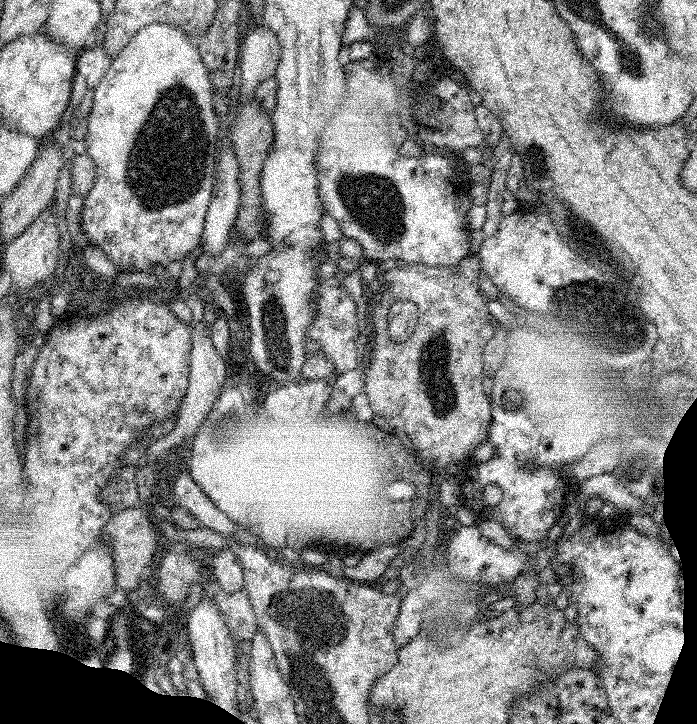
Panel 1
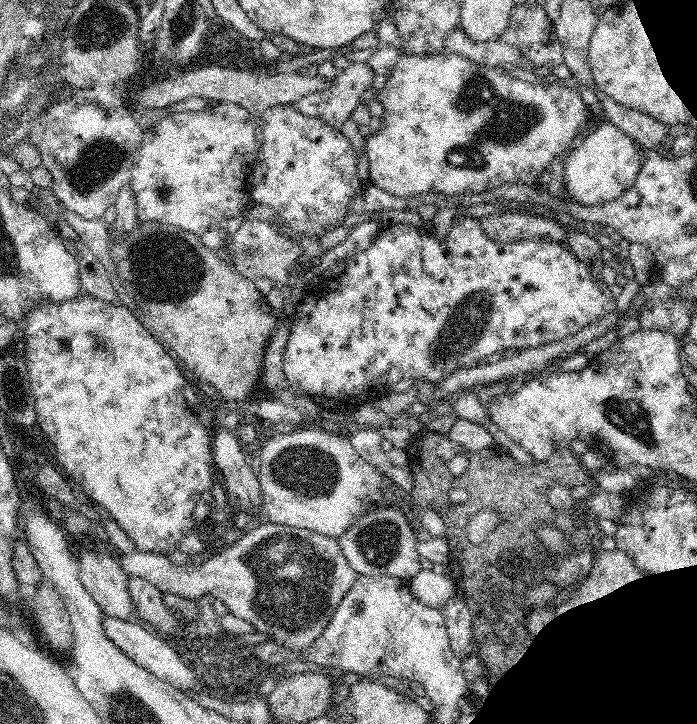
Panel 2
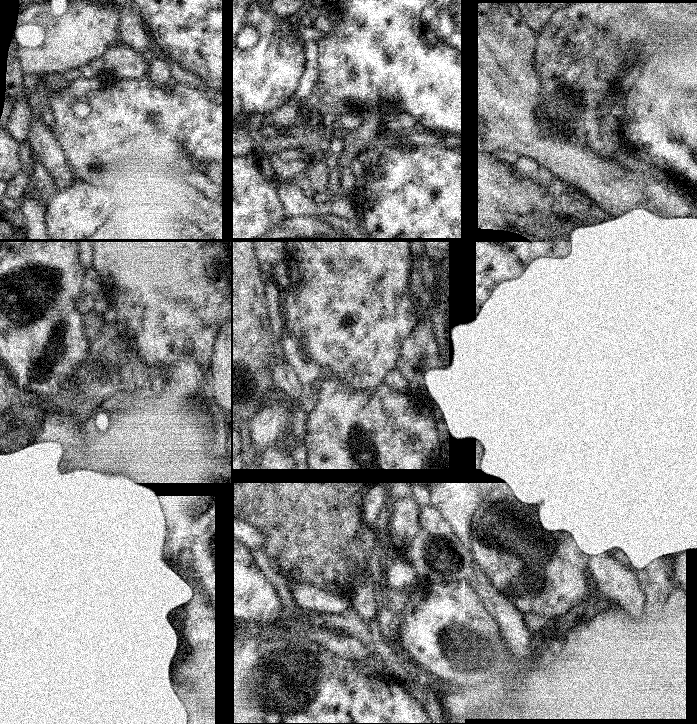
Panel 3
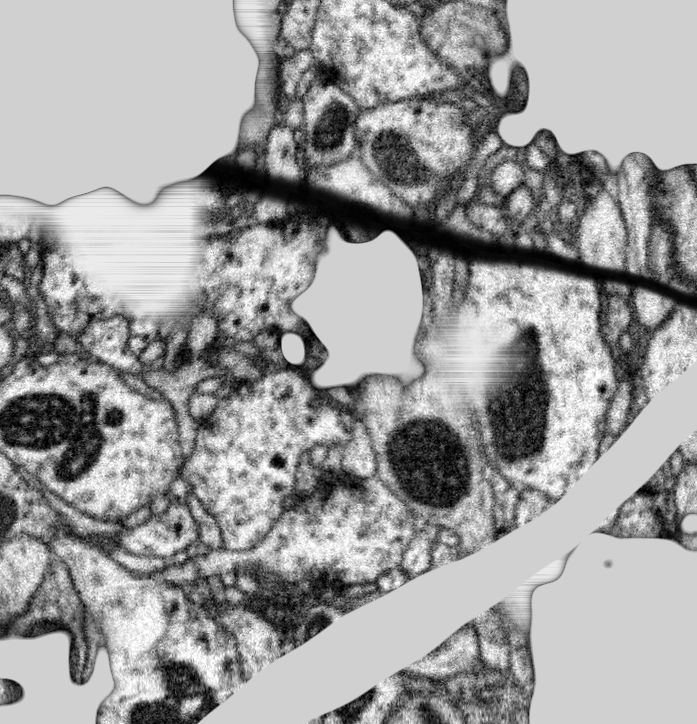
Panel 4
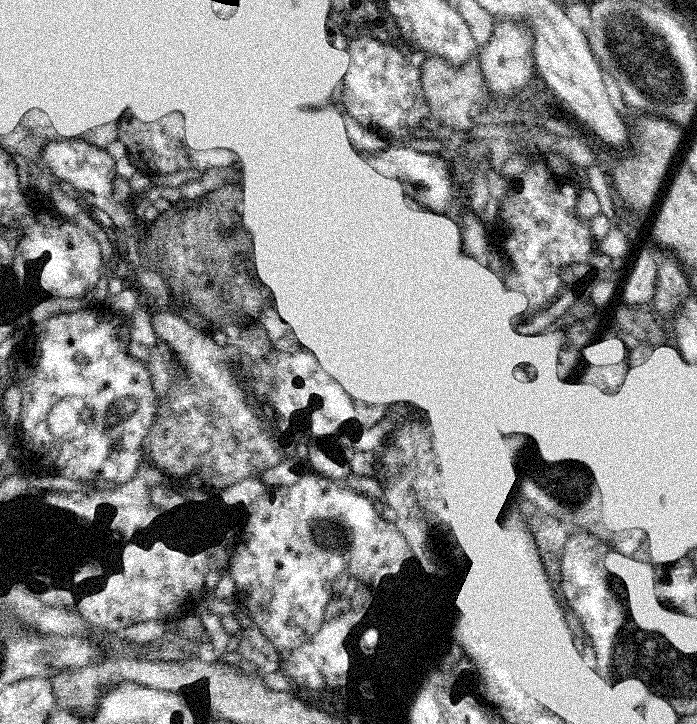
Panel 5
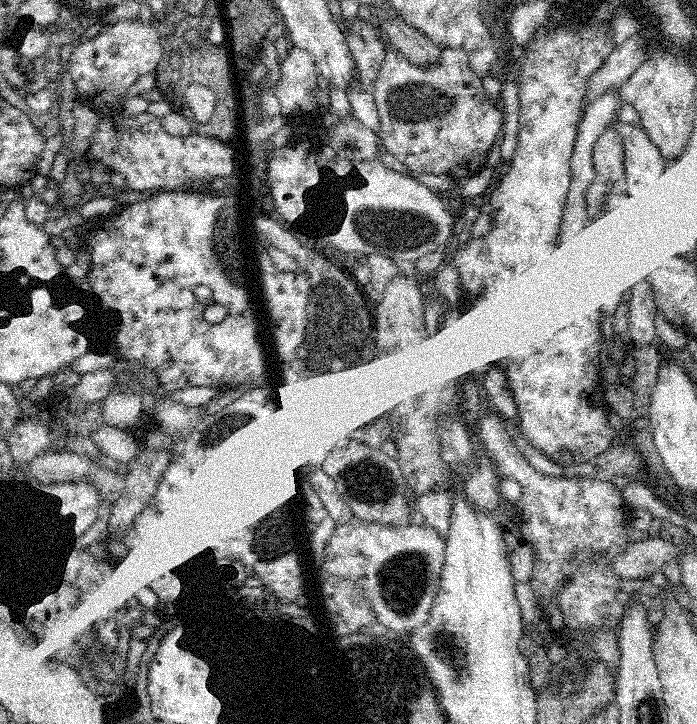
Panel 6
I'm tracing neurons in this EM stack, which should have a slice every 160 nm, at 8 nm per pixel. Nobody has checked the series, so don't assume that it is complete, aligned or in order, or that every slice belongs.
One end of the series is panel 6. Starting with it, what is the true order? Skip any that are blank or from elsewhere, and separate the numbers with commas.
6, 3, 2, 4, 5, 1

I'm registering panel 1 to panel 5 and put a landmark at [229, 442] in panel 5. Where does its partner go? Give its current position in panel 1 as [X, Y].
[427, 329]

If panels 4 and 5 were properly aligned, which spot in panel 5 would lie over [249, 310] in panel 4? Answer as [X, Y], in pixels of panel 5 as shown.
[263, 419]

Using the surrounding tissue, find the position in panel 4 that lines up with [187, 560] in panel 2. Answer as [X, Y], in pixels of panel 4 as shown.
[518, 205]

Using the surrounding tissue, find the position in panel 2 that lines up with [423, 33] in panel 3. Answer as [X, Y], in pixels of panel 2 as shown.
[595, 452]

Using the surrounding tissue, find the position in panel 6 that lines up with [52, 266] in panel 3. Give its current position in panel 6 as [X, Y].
[482, 612]

